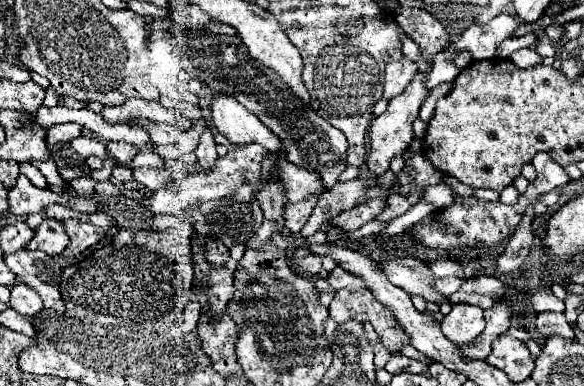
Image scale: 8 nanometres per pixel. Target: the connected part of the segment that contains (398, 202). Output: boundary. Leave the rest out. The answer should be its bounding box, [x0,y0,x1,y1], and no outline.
[378,193,424,221]

